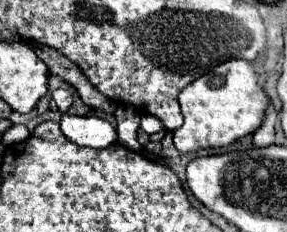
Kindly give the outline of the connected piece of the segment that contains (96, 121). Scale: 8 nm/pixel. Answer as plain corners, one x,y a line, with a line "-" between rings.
63,116
61,132
75,144
87,148
107,148
117,142
111,122
97,116

